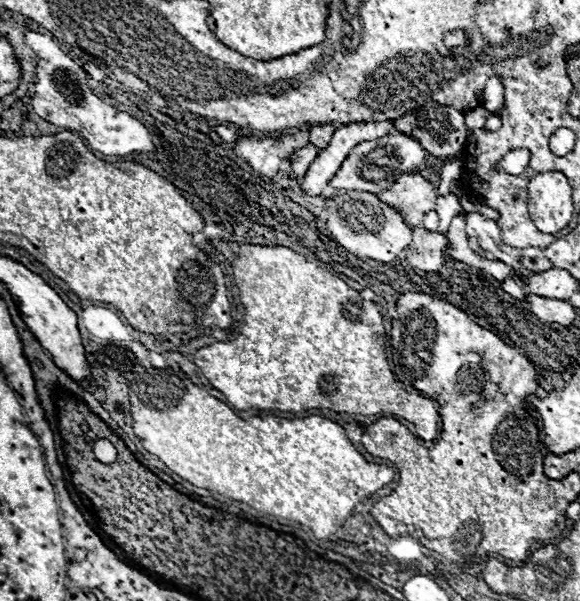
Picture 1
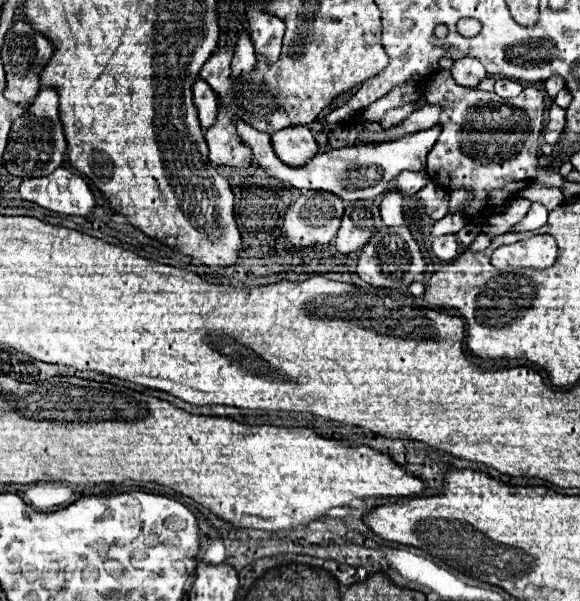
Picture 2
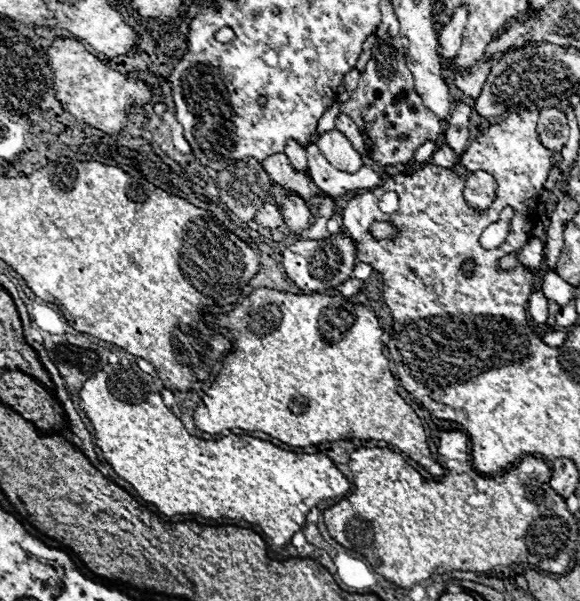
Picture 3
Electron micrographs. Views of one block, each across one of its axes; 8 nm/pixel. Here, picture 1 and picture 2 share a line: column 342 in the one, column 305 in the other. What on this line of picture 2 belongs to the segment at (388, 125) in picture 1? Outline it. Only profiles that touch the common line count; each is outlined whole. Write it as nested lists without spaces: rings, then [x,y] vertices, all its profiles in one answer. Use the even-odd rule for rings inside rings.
[[[306,126],[286,128],[280,130],[280,134],[272,134],[272,144],[278,158],[290,166],[304,164],[318,150],[314,134]]]

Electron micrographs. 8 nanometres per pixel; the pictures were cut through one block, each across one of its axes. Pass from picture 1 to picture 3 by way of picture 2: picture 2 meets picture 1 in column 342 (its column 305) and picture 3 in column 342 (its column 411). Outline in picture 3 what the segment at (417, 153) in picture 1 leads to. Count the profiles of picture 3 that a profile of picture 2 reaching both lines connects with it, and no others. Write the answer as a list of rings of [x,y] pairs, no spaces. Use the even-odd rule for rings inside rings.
[[[338,130],[324,132],[318,140],[318,148],[326,156],[326,160],[330,160],[330,164],[344,172],[358,172],[358,168],[362,166],[362,158],[354,150],[354,146]]]

